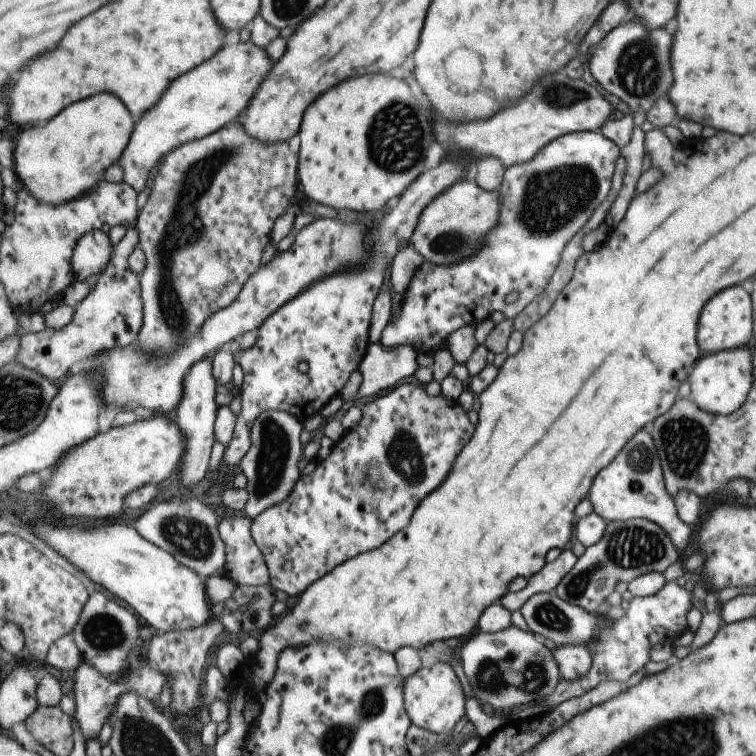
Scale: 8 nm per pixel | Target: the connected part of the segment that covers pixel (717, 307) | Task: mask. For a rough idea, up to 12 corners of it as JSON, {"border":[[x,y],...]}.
{"border":[[717,292],[697,320],[701,355],[745,347],[750,294]]}

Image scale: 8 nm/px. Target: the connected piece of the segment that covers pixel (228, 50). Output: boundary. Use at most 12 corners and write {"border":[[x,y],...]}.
{"border":[[227,44],[137,120],[119,160],[140,193],[175,148],[247,111],[275,64]]}

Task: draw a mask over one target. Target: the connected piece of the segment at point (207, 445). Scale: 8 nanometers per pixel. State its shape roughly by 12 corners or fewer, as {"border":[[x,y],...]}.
{"border":[[213,356],[185,382],[175,421],[186,440],[179,482],[209,471],[219,410]]}

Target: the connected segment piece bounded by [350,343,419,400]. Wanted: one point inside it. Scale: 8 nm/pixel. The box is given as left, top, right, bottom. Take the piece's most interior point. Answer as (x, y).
(383, 368)

